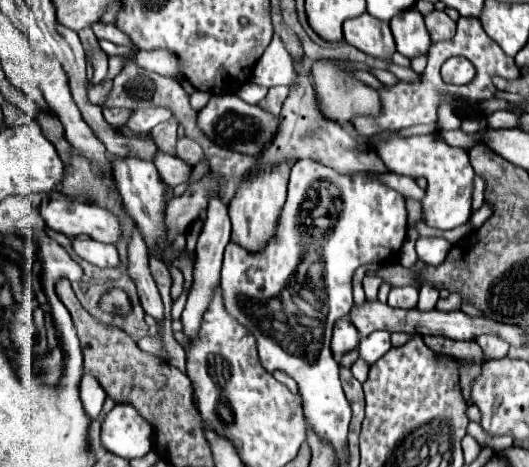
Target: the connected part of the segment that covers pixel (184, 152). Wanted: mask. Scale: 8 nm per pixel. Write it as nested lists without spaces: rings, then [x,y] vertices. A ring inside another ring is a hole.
[[[182,136],[182,138],[178,140],[178,156],[182,156],[182,158],[184,158],[188,164],[192,164],[192,166],[196,166],[198,162],[204,160],[204,152],[198,150],[198,144],[192,142],[192,140],[188,140],[186,136]]]

